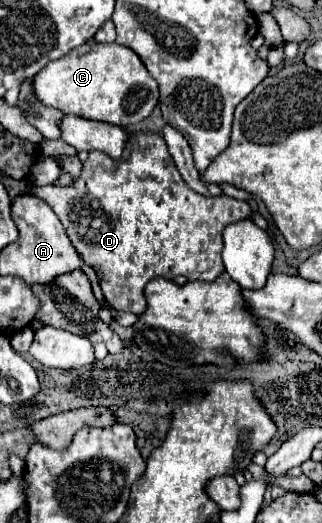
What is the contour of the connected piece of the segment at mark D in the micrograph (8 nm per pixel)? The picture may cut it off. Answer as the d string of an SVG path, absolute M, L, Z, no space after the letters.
M132 132L126 140L124 152L118 160L104 152L90 150L82 164L82 174L74 178L70 186L32 186L32 196L44 200L60 218L72 246L80 260L96 270L100 276L100 288L106 302L114 310L126 310L132 314L144 312L144 286L156 278L186 276L188 280L216 280L224 272L222 264L222 236L224 226L236 220L252 216L252 208L244 200L234 200L226 194L202 196L186 186L182 180L166 142L154 132Z

